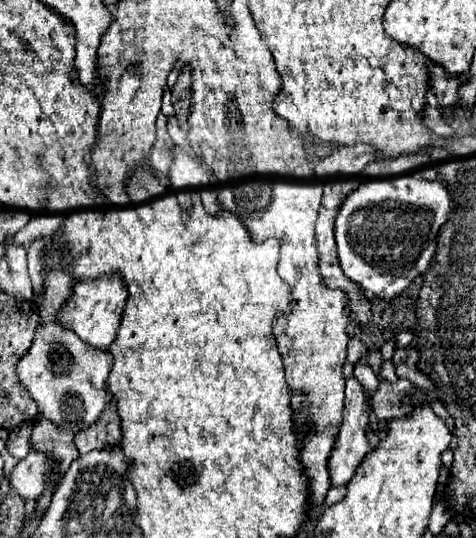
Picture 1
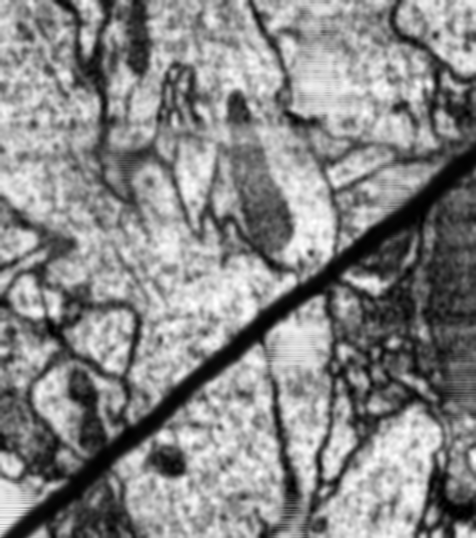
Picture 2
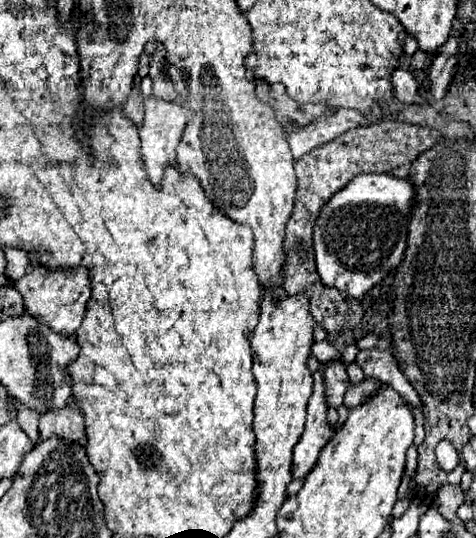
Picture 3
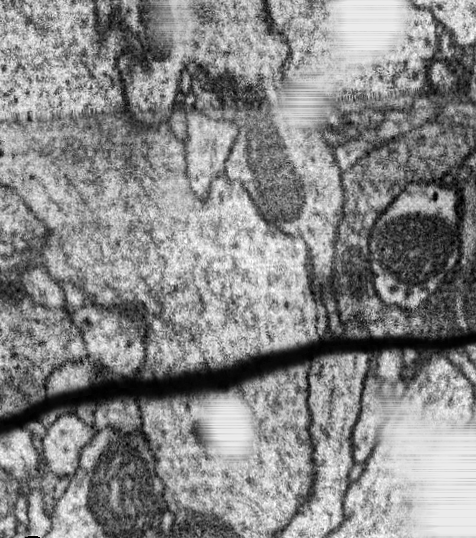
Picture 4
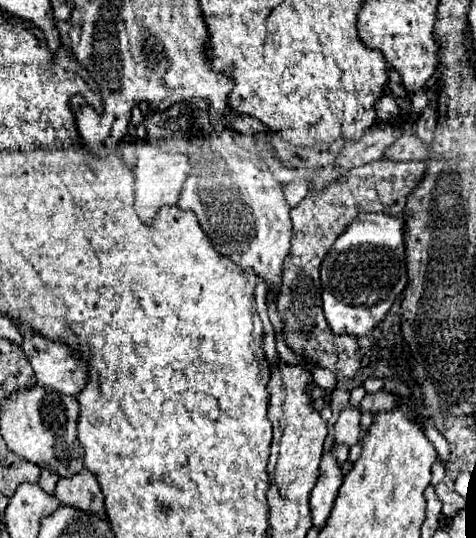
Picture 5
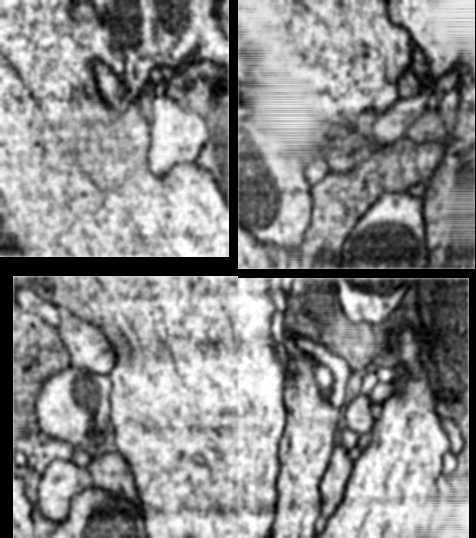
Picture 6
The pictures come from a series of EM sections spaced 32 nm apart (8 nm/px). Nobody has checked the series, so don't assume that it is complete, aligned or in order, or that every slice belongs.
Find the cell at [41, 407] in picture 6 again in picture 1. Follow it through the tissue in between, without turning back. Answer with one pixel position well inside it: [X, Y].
[67, 380]

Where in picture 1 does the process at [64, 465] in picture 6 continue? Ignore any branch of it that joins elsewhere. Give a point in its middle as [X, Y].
[30, 479]

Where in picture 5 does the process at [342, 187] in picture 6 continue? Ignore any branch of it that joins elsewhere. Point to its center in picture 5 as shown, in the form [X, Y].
[317, 222]

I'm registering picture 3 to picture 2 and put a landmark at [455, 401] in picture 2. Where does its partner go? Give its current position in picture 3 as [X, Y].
[428, 396]

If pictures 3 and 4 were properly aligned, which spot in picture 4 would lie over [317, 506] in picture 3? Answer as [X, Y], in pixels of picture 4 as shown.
[381, 488]

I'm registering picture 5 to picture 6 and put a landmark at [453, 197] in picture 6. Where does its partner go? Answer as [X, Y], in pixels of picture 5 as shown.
[430, 218]

